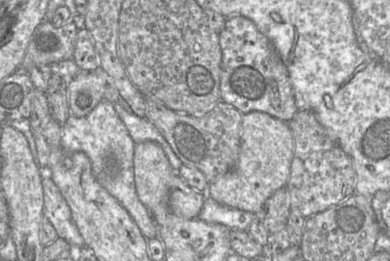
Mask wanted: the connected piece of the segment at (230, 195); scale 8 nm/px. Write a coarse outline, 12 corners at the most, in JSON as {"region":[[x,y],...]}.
{"region":[[242,116],[234,168],[209,184],[227,207],[256,213],[287,185],[289,124]]}

